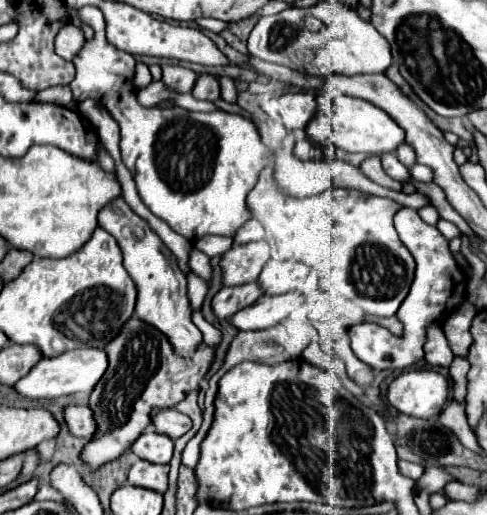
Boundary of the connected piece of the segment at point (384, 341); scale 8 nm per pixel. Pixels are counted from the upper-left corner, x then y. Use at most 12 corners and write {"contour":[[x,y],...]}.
{"contour":[[417,210],[395,228],[417,262],[399,308],[405,336],[349,328],[355,356],[375,370],[423,360],[427,326],[465,302],[449,242]]}

